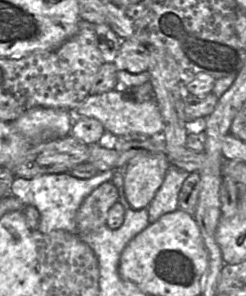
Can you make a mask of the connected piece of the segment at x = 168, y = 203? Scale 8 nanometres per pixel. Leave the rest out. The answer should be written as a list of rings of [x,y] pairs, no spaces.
[[[169,164],[165,178],[147,207],[150,224],[178,209],[178,196],[188,172]]]

